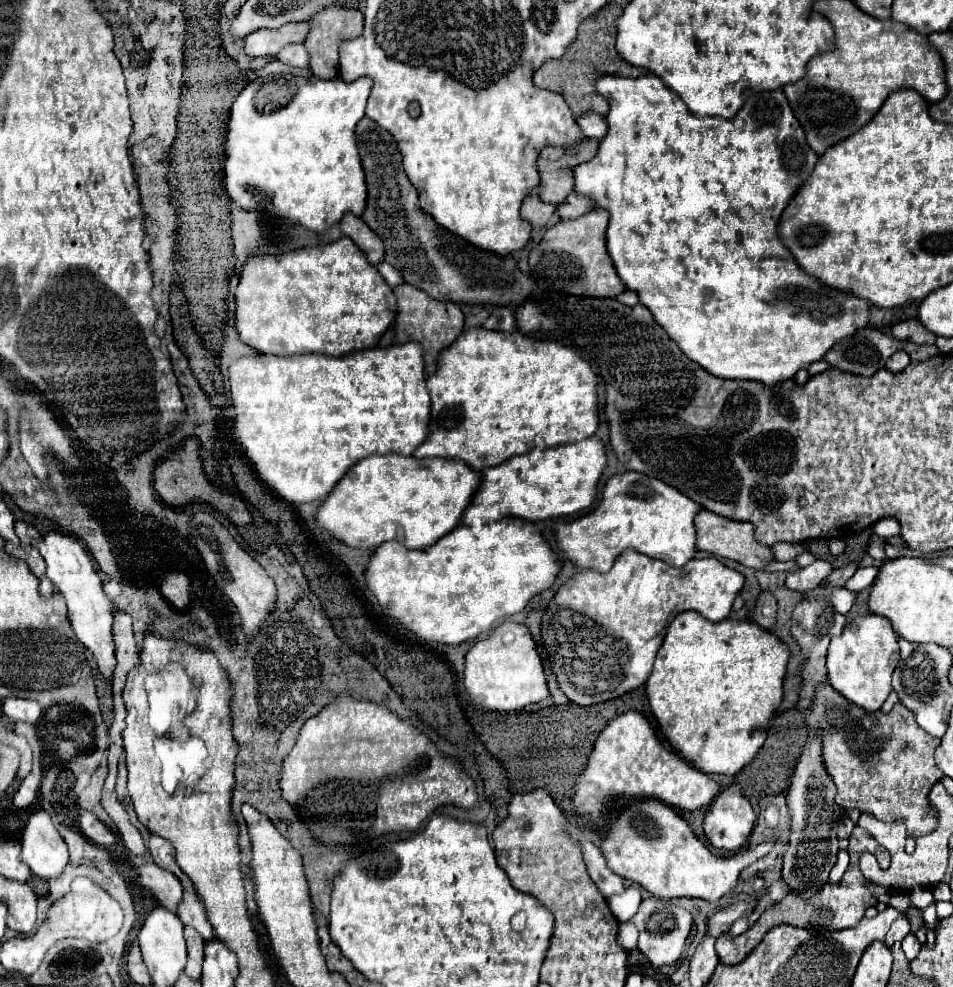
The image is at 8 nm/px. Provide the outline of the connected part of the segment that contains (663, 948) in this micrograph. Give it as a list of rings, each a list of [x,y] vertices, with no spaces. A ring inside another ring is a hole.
[[[645,898],[639,906],[639,912],[631,918],[631,922],[637,926],[639,930],[639,944],[637,950],[641,954],[645,954],[649,958],[649,962],[659,968],[659,966],[667,966],[667,964],[675,964],[683,952],[685,940],[689,936],[691,930],[691,914],[683,908],[671,906],[661,902],[659,898]]]

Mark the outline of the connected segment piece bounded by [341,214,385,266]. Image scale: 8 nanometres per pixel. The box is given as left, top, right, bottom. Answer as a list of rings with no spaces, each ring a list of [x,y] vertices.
[[[345,214],[345,218],[341,220],[341,230],[367,254],[367,258],[373,266],[383,262],[383,258],[385,258],[383,240],[359,216]]]

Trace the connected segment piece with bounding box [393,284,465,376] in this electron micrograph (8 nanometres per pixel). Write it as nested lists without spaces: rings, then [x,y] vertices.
[[[401,284],[395,290],[397,296],[397,326],[395,326],[395,344],[399,342],[419,342],[425,348],[425,372],[427,376],[435,374],[437,370],[437,360],[439,354],[449,348],[455,338],[463,332],[463,324],[465,324],[465,316],[461,312],[461,308],[453,302],[439,302],[429,298],[423,290],[409,286],[409,284]]]

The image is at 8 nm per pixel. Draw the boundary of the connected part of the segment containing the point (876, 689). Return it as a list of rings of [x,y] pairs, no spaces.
[[[877,614],[853,618],[839,636],[831,638],[827,652],[829,684],[857,706],[875,712],[891,692],[891,674],[899,662],[899,636],[891,622]]]

